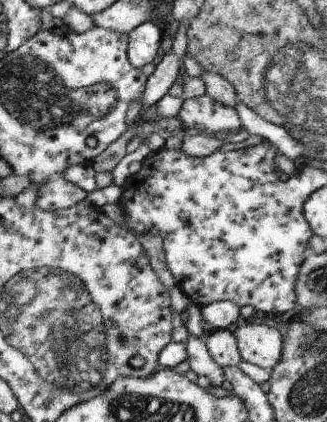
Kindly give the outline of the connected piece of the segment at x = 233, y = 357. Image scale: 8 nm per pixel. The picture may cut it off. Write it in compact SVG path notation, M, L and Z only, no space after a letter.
M206 330L201 341L220 368L236 366L241 361L234 335L229 330Z

